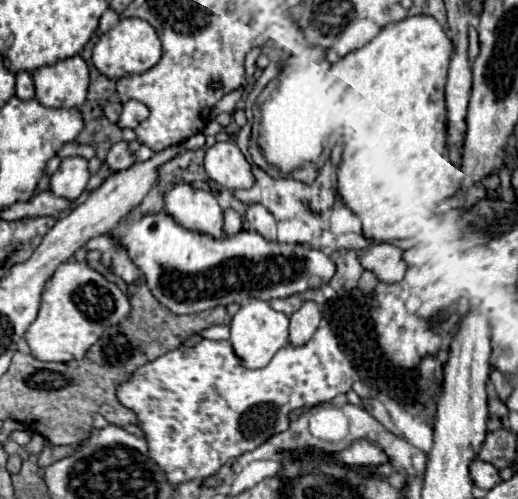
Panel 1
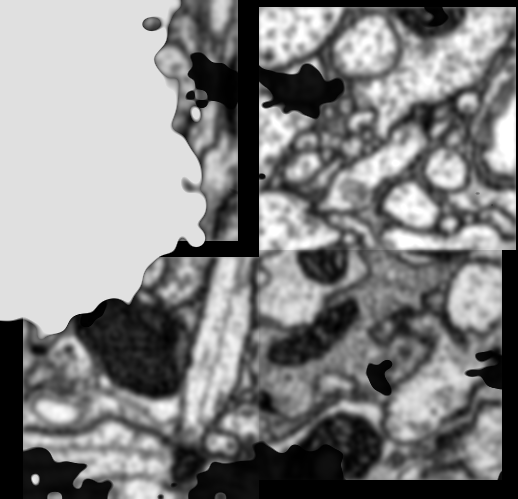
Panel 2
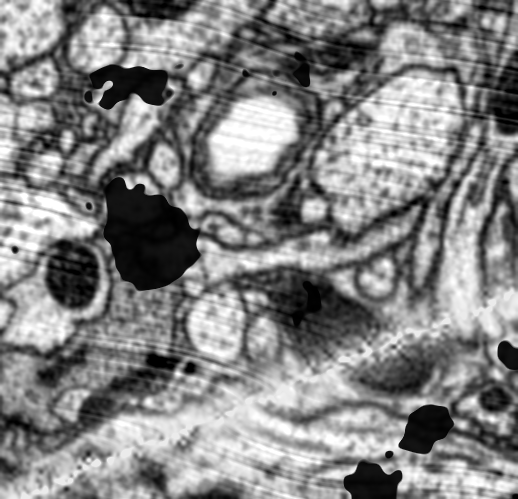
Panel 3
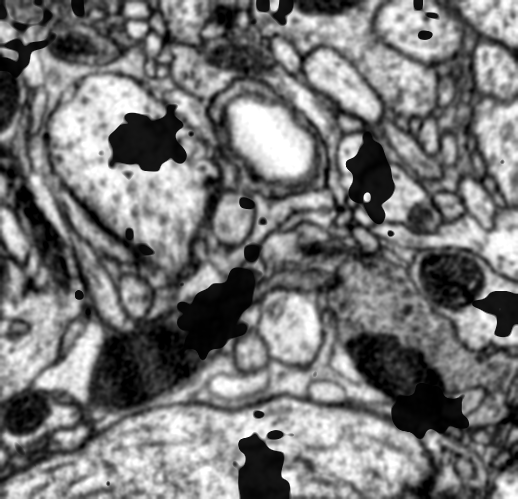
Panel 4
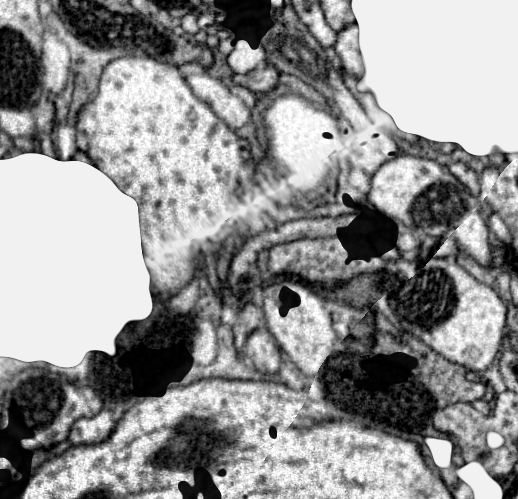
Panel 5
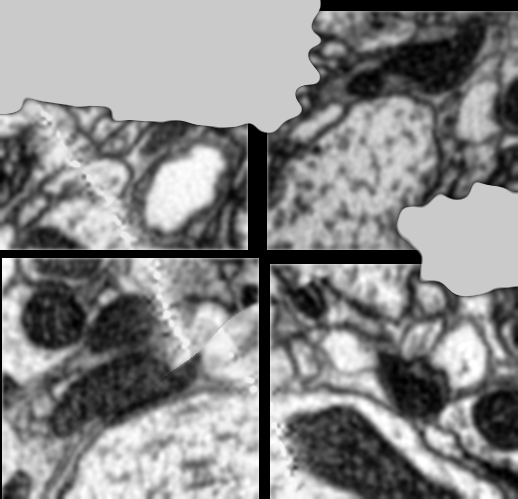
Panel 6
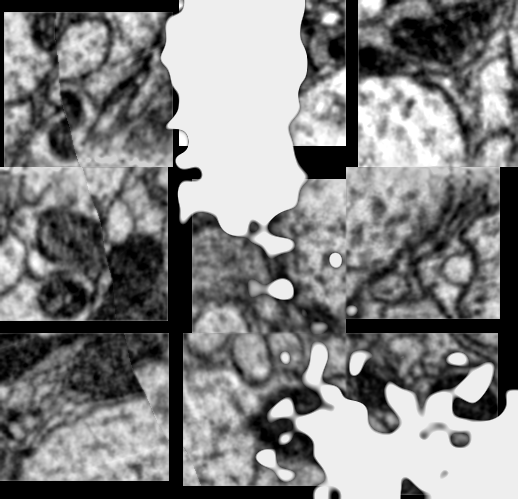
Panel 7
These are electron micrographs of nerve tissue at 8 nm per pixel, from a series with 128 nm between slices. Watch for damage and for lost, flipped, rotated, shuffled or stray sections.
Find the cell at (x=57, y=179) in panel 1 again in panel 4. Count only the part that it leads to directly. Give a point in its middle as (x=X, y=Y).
(x=477, y=202)

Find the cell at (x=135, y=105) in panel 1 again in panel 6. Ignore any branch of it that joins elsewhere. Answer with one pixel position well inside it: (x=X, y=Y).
(x=59, y=184)

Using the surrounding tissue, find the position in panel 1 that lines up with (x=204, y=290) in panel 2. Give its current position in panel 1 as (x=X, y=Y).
(x=449, y=290)

